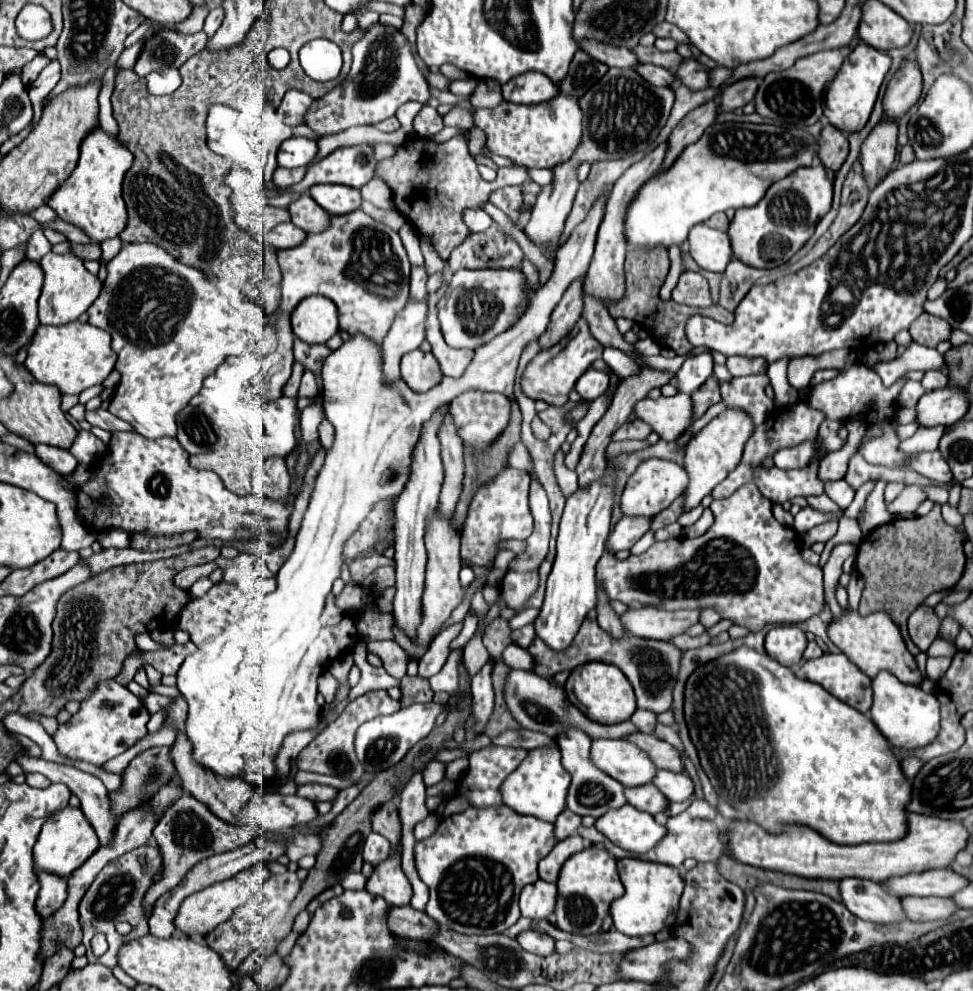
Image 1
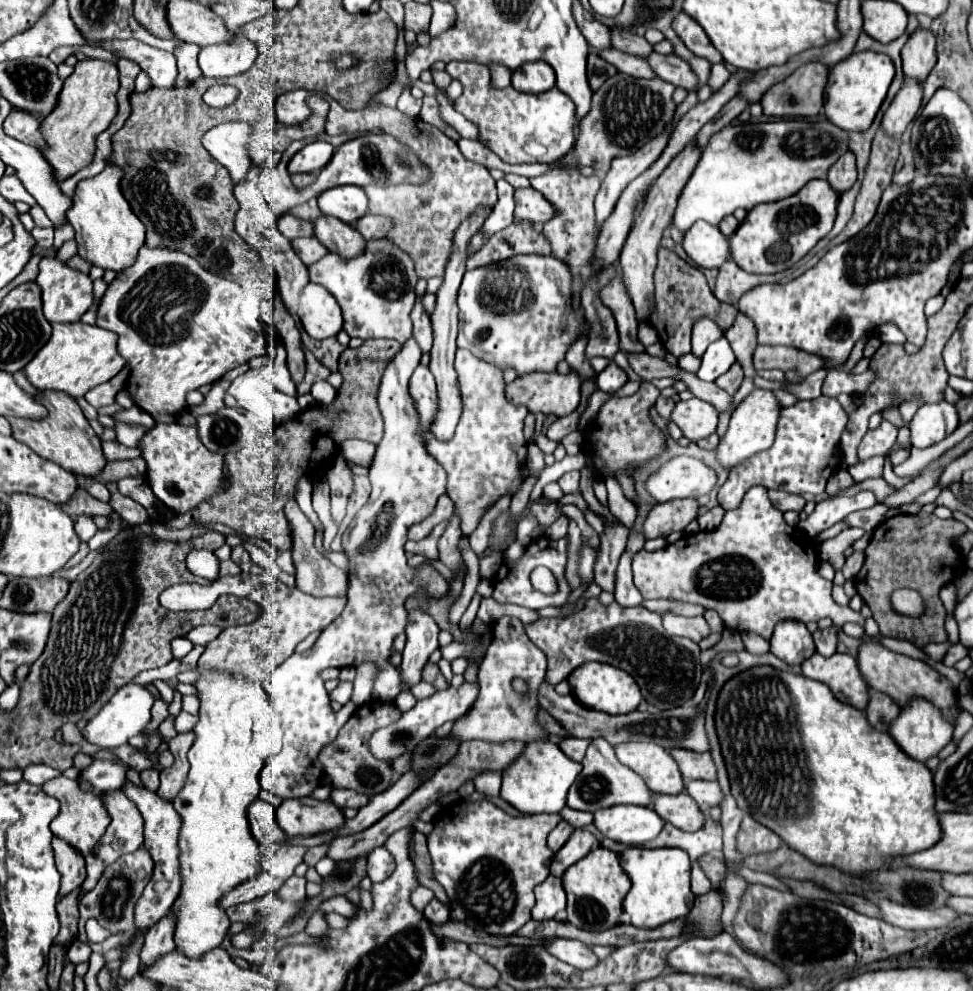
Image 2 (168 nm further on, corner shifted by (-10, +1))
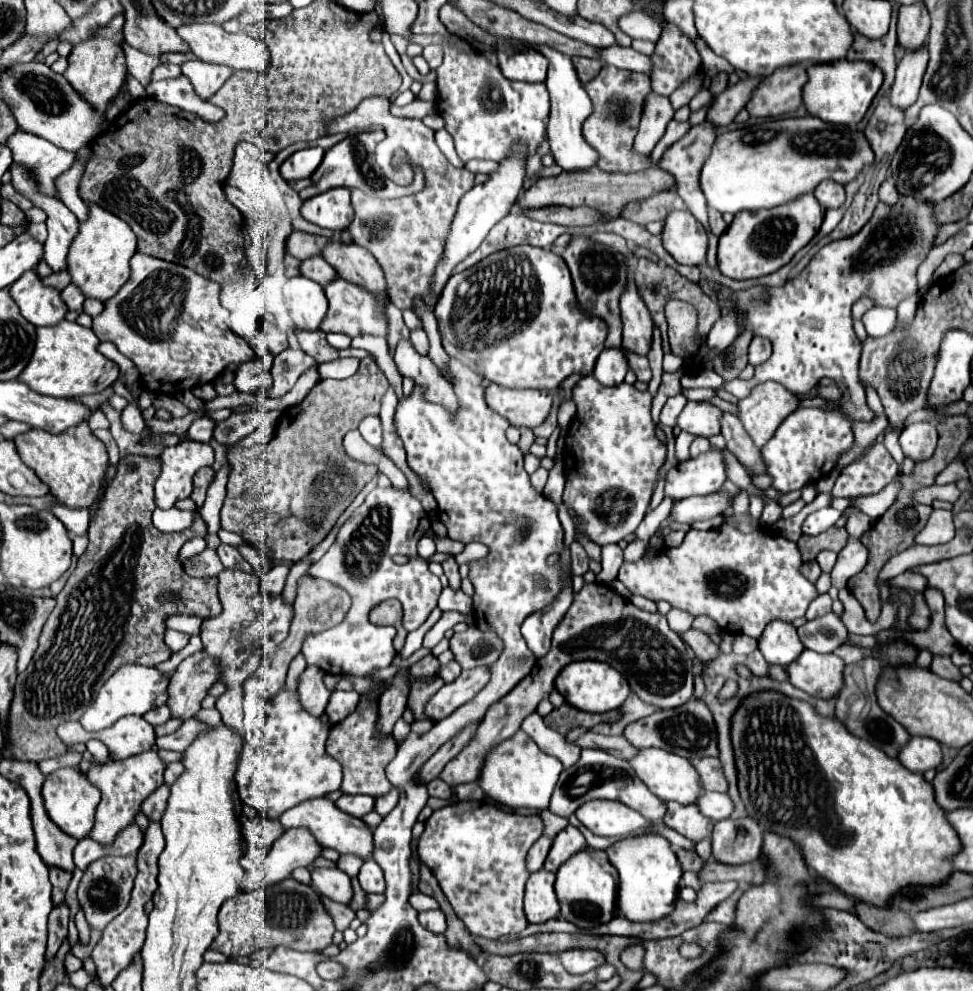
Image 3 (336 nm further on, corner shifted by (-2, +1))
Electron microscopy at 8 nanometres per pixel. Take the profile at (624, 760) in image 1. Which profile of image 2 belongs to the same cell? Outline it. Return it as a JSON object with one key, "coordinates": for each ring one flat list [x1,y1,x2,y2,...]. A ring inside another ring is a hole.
{"coordinates":[[619,743,615,745,617,759,643,777,653,793,681,793,683,777,675,759,655,743]]}

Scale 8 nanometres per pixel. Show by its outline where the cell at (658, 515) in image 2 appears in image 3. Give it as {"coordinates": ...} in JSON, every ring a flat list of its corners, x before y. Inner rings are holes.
{"coordinates":[[717,491,713,495,703,497,687,497,673,505,671,515,677,523,693,525,695,521,707,521,717,515,723,515,723,509,729,509,733,503,733,495,727,491]]}

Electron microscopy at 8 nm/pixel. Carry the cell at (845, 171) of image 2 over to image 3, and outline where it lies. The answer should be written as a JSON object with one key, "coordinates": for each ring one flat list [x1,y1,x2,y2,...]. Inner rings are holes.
{"coordinates":[[821,181,813,195,823,209,837,209,845,201,845,189,835,181]]}

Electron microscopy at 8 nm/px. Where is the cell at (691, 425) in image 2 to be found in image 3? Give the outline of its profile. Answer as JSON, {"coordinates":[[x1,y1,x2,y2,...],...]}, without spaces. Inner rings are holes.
{"coordinates":[[689,401,685,405,685,409,681,411,677,425,693,435,699,437,713,437,719,435,719,417,723,415,723,411,707,401]]}

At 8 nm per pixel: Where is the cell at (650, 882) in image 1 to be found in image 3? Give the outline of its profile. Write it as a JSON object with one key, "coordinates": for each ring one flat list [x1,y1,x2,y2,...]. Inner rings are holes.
{"coordinates":[[637,835,605,849,609,863,619,871,619,911,631,921,657,921,675,909,681,881,681,865,665,837]]}

